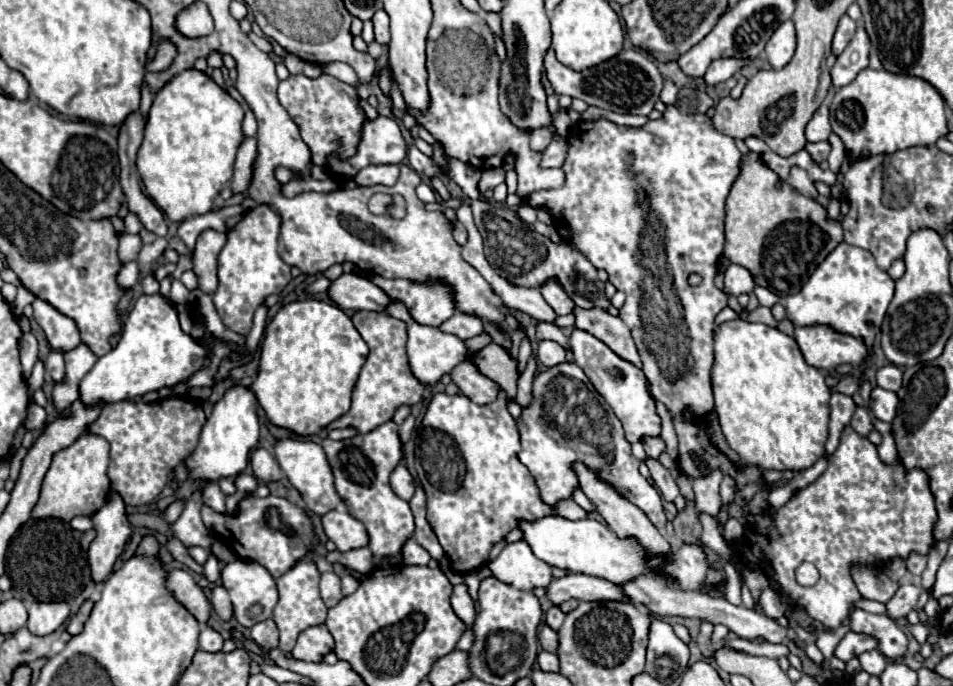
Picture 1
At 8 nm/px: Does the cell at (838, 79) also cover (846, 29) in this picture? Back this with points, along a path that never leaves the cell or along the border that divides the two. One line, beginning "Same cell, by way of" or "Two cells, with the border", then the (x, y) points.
Two cells, with the border (836, 57), (845, 50), (860, 23)

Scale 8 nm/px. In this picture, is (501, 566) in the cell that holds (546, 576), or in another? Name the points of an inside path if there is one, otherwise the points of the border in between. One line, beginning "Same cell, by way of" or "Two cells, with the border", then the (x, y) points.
Same cell, by way of (547, 574)

